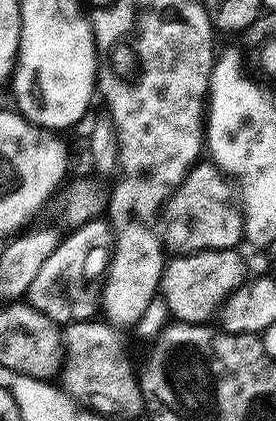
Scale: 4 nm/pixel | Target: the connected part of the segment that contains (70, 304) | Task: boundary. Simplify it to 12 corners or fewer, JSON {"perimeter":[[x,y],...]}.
{"perimeter":[[88,220],[25,295],[60,324],[96,317],[112,230]]}

